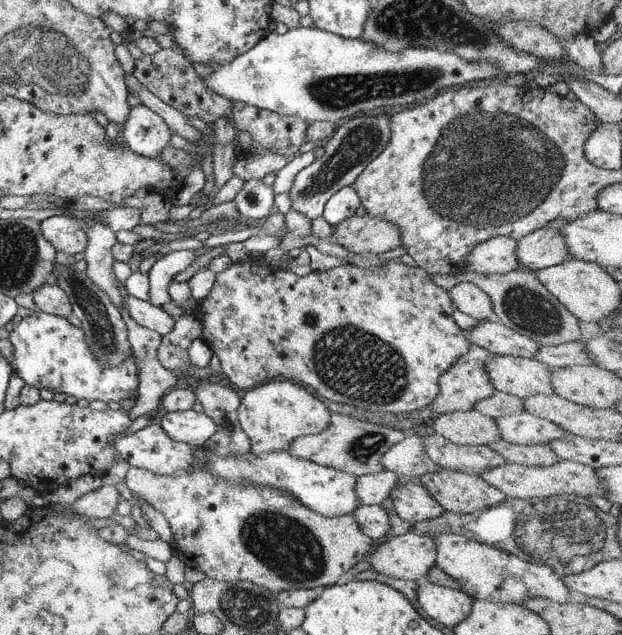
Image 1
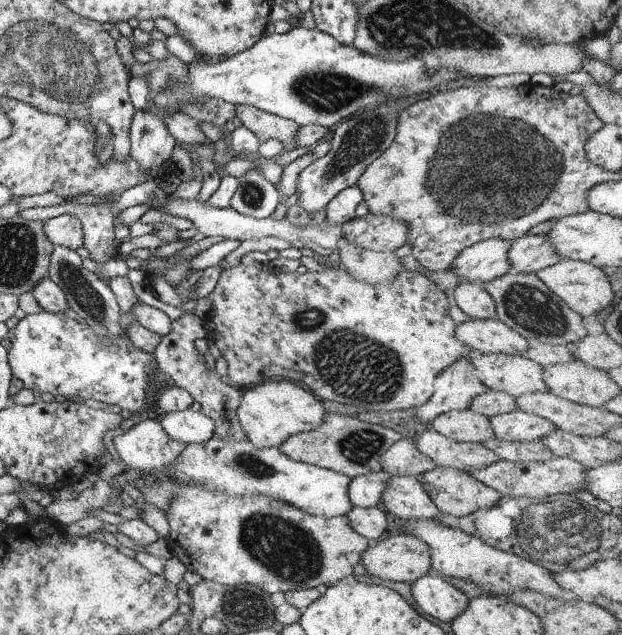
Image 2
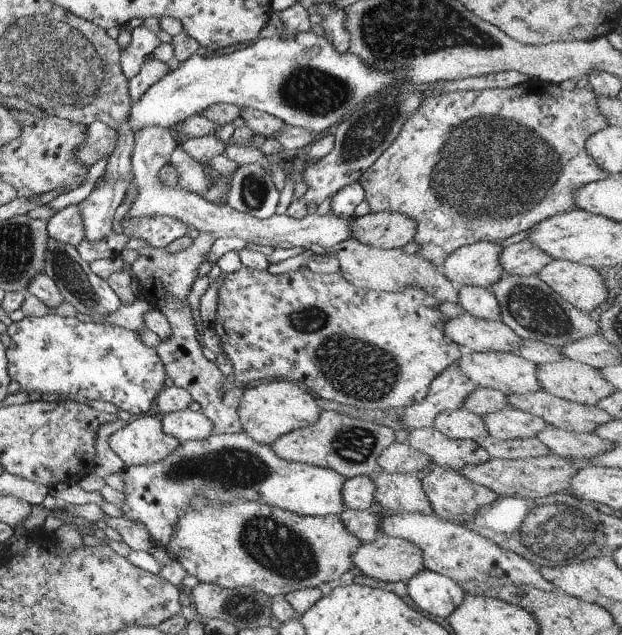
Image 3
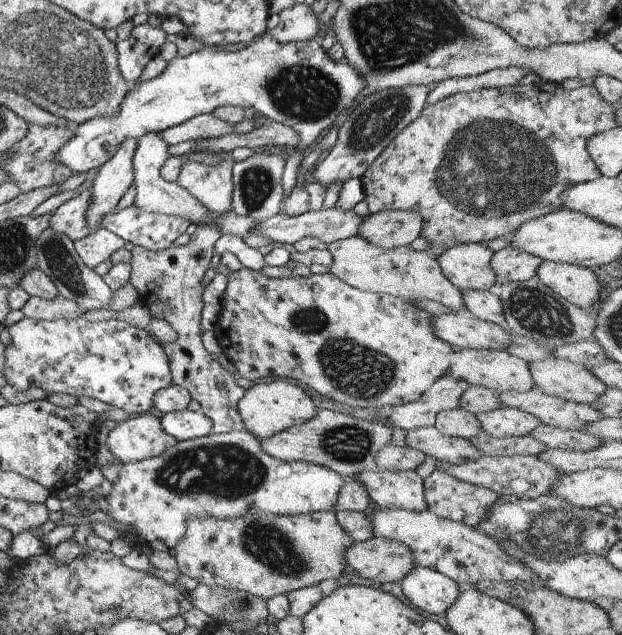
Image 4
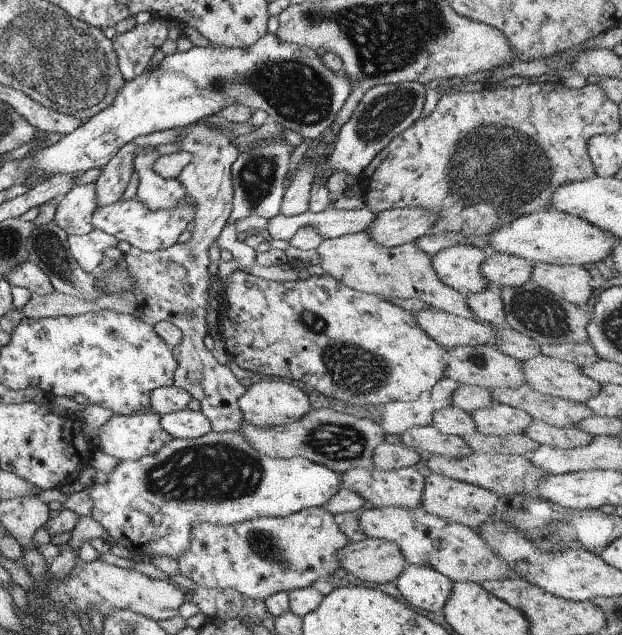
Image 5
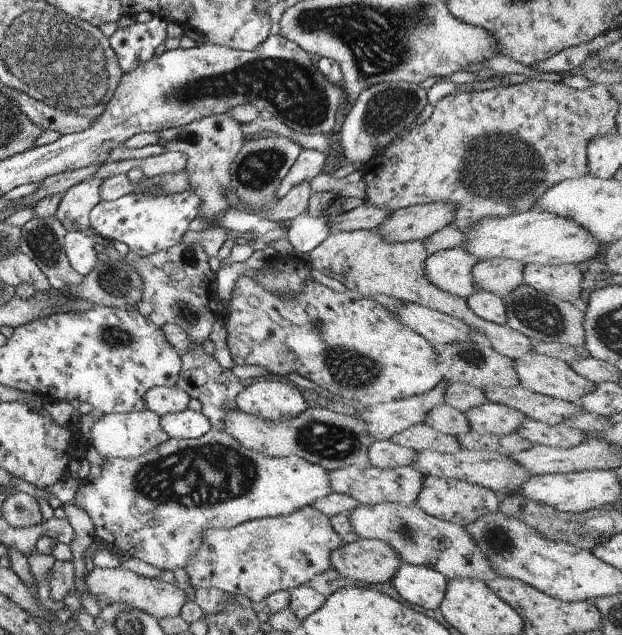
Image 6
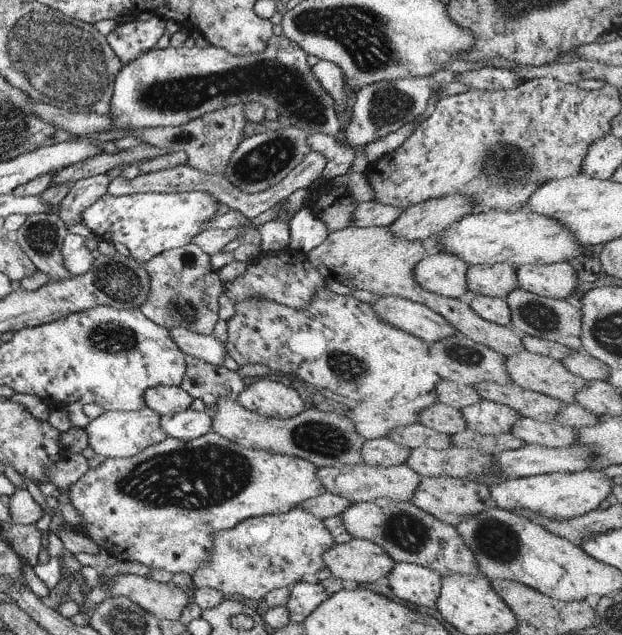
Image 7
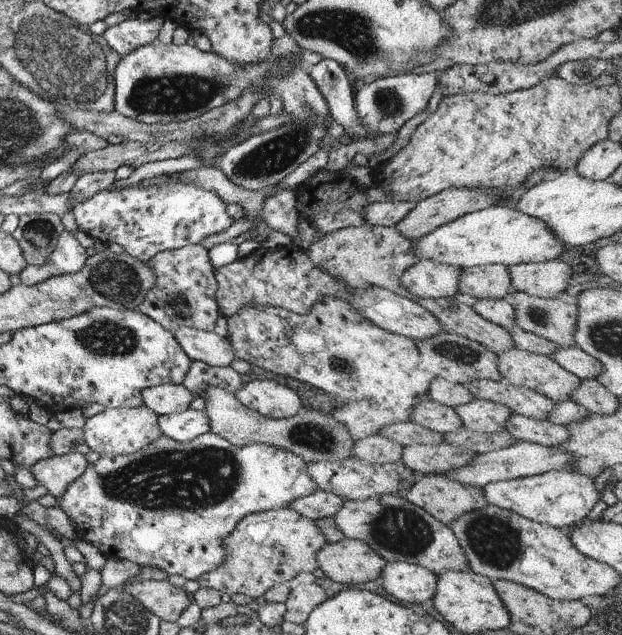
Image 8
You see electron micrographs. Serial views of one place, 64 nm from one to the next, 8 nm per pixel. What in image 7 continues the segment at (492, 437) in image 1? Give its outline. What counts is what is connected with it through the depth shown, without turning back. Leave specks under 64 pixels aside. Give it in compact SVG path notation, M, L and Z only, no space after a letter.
M436 402L425 408L419 416L419 422L433 428L439 434L457 435L466 430L467 424L461 411Z

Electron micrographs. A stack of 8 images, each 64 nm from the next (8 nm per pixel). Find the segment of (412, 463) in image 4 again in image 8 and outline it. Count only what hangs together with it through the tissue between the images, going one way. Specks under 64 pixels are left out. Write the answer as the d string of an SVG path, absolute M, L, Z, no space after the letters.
M378 434L365 439L357 439L353 454L368 464L398 464L402 462L403 447L400 443Z

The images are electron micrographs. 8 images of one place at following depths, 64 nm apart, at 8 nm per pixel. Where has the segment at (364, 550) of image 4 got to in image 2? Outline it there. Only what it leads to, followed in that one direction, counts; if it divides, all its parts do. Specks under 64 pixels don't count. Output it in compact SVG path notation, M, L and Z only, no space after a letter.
M387 533L377 542L370 544L362 553L361 561L368 573L379 576L382 579L398 582L413 583L420 577L433 572L431 566L431 550L428 543L425 543L417 536L407 535L406 533Z

